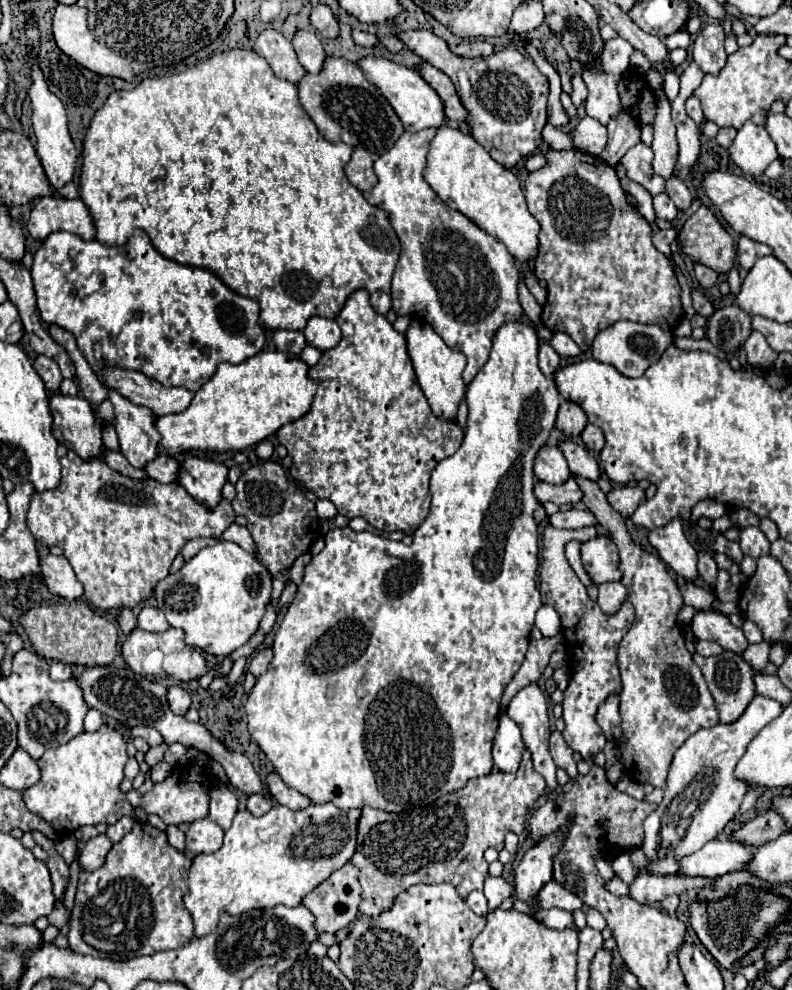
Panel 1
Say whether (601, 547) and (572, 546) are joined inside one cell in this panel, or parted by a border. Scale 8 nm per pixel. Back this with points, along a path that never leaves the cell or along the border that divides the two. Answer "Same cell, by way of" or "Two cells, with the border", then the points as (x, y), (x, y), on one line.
Two cells, with the border (583, 542), (581, 549), (582, 564), (584, 565), (584, 570), (586, 570), (588, 576), (592, 578), (592, 582), (594, 583)

